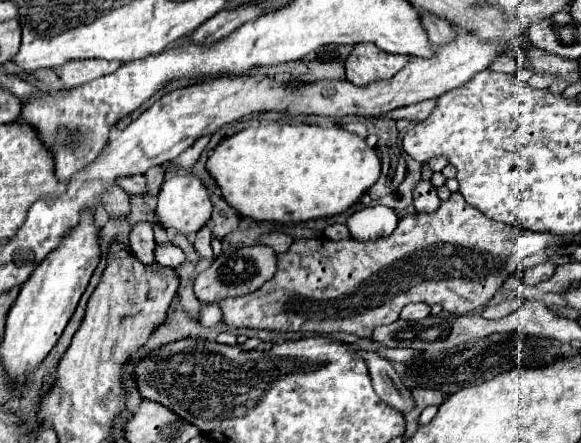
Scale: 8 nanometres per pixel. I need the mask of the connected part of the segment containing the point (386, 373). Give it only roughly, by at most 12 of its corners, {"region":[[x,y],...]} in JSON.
{"region":[[373,351],[367,361],[373,389],[397,411],[413,409],[411,391],[391,361]]}

